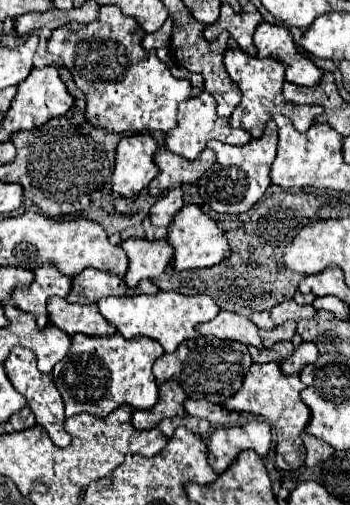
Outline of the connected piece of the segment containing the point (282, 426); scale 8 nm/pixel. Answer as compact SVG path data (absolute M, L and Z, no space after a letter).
M266 362L266 364L252 364L252 370L248 370L244 378L244 386L238 390L236 396L228 398L224 406L234 412L248 412L254 416L260 416L264 422L268 422L276 434L276 464L282 470L298 470L304 464L304 444L300 434L310 422L310 410L308 406L300 400L304 384L300 378L284 376L280 366L276 362Z

